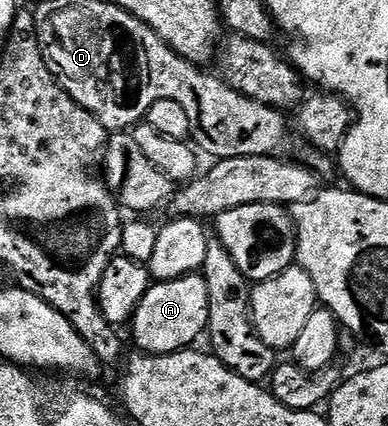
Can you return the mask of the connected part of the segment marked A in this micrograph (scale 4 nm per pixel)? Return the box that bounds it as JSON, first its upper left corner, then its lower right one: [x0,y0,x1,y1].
[131,275,209,355]

